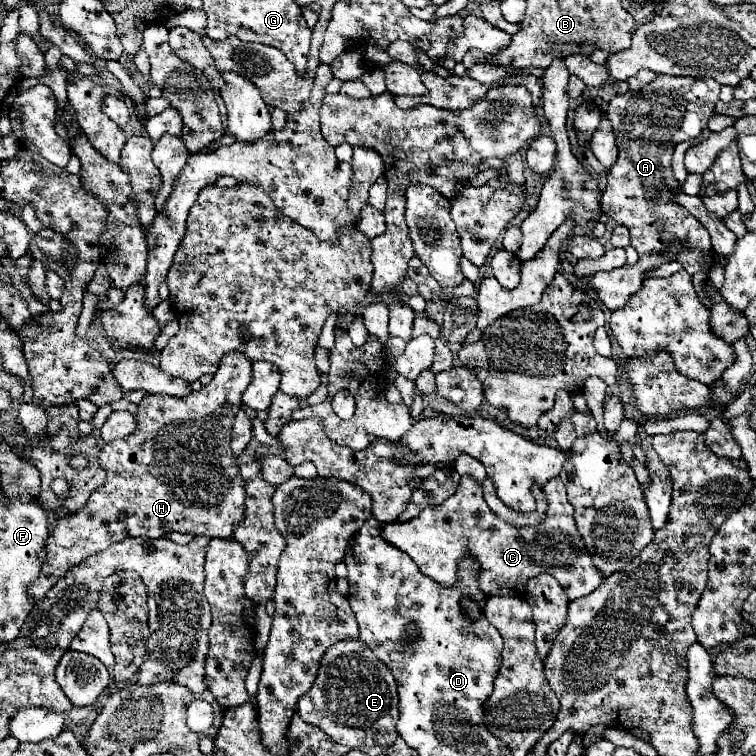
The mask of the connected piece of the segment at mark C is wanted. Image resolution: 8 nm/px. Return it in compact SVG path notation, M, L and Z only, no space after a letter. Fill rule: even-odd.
M462 477L458 491L440 505L426 507L410 521L392 521L380 525L384 541L402 549L418 565L418 569L442 585L454 585L458 561L466 555L478 559L480 587L486 595L524 595L530 577L550 573L566 589L570 599L578 599L594 591L604 577L592 565L582 537L576 531L574 509L566 499L564 483L556 477L544 487L548 501L546 519L536 527L516 529L496 517L484 503L482 485L472 477Z

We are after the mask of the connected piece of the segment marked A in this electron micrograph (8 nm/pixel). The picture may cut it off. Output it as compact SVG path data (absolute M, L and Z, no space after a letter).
M658 75L648 87L642 87L640 91L630 91L626 95L616 95L608 105L606 113L612 123L616 143L618 143L618 161L608 171L608 183L602 195L602 211L612 217L616 223L628 227L630 231L630 245L638 251L638 255L656 255L656 251L664 251L664 243L668 239L688 239L688 251L684 255L676 255L676 259L684 265L684 269L690 273L696 295L700 295L700 301L704 301L706 307L712 307L710 295L704 291L708 283L708 271L714 265L714 251L710 245L710 235L702 227L702 223L684 211L678 203L672 203L672 195L668 195L668 187L676 187L676 191L682 191L680 183L676 183L676 177L672 175L672 153L674 147L684 139L696 139L706 129L708 119L714 115L714 103L718 101L720 83L714 79L692 79L692 77L668 77Z

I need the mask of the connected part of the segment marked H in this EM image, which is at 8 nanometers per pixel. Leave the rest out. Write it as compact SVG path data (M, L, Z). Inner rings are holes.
M228 353L220 363L220 369L212 377L210 385L186 395L184 399L172 395L146 395L140 401L136 413L138 429L124 439L104 443L100 449L100 465L108 479L90 495L84 509L74 515L60 517L52 535L46 541L46 563L40 577L32 583L30 595L38 601L70 567L78 565L88 555L108 549L112 543L128 537L162 537L168 531L194 533L208 537L232 537L236 523L244 519L244 479L240 479L240 467L230 453L230 431L236 411L242 407L242 393L252 379L252 363L242 353Z

